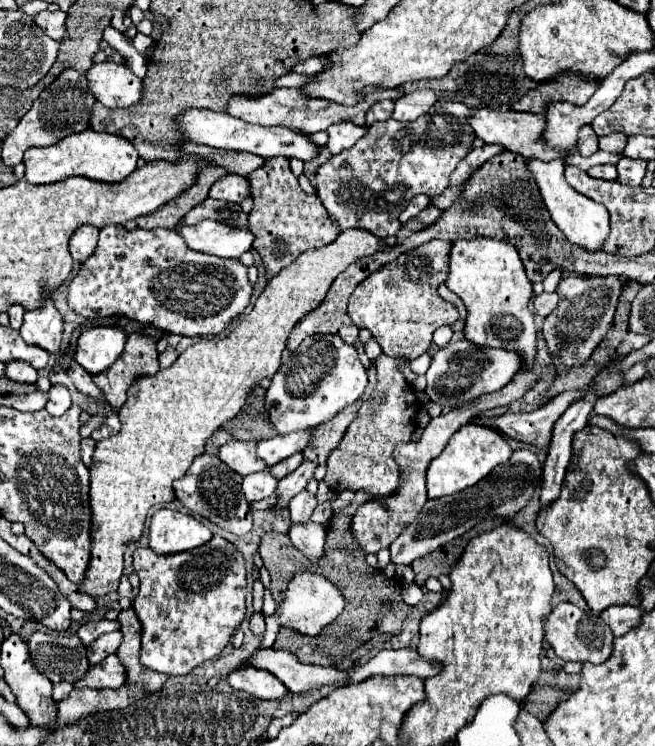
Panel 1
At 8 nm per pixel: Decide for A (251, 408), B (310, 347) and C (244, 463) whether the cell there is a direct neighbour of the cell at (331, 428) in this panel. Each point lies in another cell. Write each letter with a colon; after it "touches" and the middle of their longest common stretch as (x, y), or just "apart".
A: apart
B: touches (336, 412)
C: apart

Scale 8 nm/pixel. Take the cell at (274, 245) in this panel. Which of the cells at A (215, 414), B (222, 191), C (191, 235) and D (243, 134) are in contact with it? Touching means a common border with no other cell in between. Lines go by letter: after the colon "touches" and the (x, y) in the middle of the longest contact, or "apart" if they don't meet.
A: touches (304, 252)
B: touches (249, 183)
C: touches (254, 236)
D: touches (278, 156)

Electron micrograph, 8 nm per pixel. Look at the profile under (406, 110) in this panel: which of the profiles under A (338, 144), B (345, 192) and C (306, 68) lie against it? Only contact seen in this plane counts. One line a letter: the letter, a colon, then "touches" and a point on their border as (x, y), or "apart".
A: apart
B: touches (416, 118)
C: apart

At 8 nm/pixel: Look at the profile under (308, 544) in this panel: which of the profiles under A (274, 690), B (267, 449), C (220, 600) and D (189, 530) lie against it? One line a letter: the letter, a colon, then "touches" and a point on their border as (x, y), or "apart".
A: apart
B: apart
C: apart
D: apart

